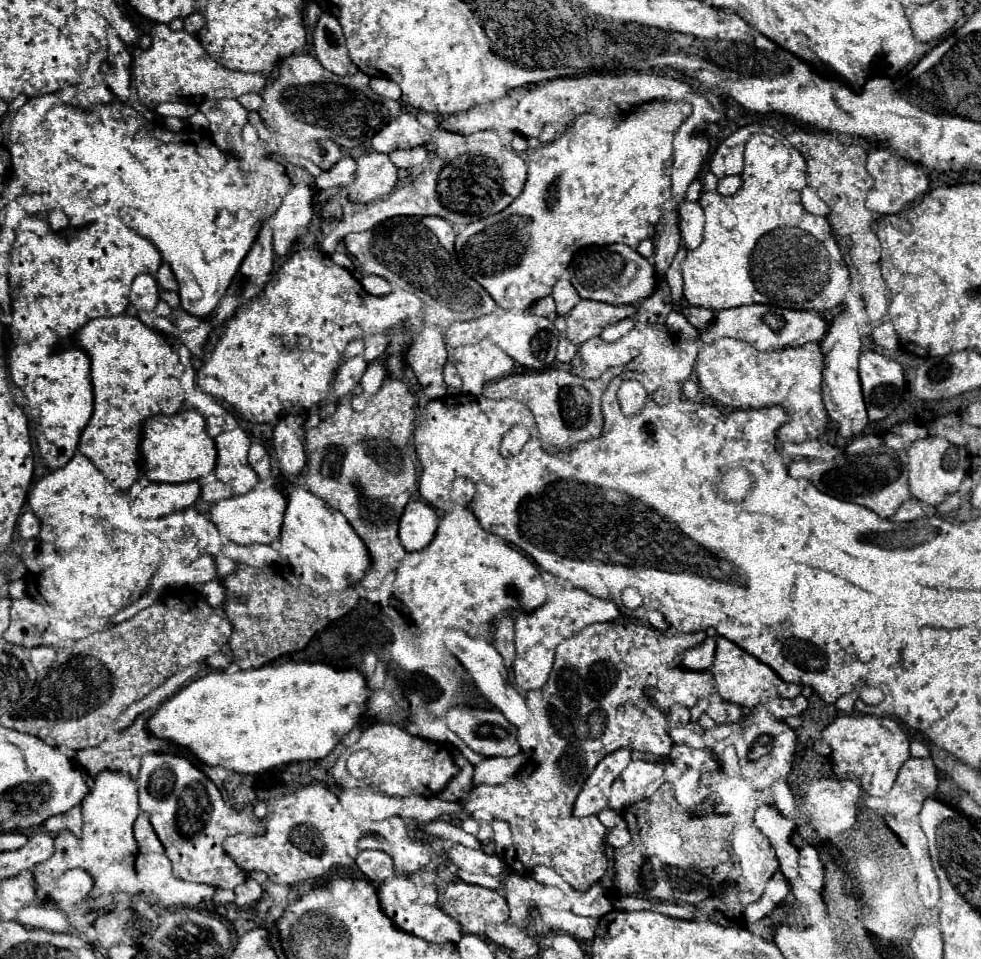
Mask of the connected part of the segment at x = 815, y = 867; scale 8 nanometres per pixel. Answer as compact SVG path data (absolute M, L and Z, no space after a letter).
M806 845L802 851L800 851L800 877L802 881L820 891L822 885L824 885L824 873L822 873L822 863L818 859L818 853L814 847Z

